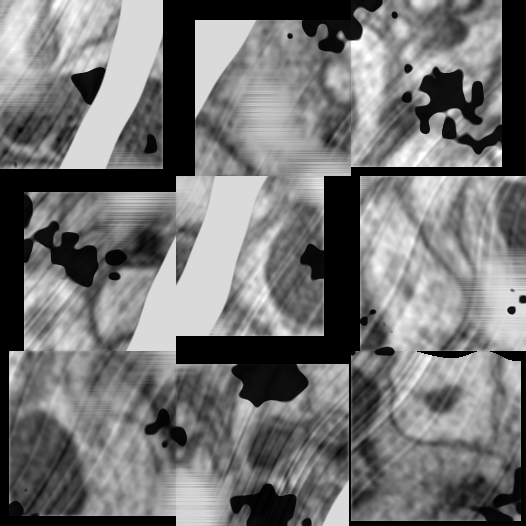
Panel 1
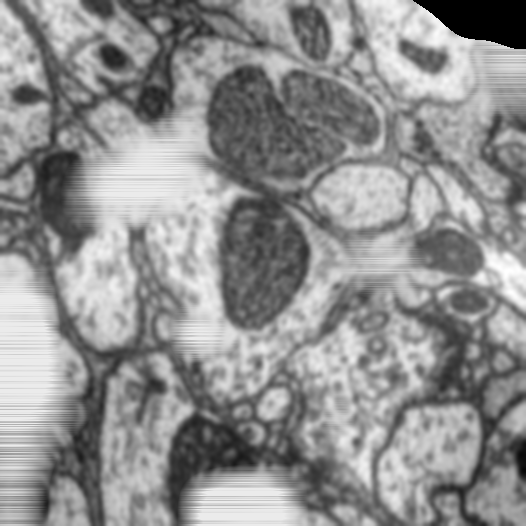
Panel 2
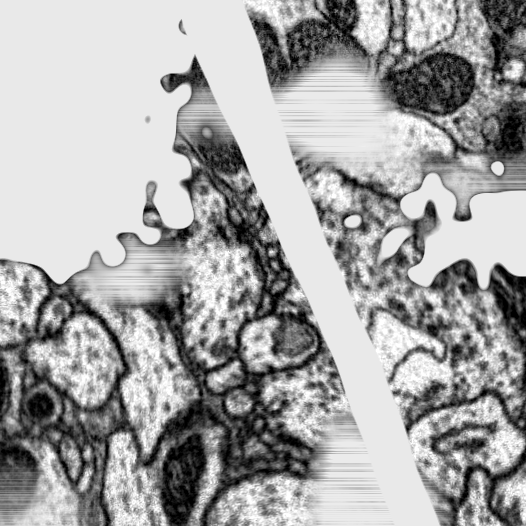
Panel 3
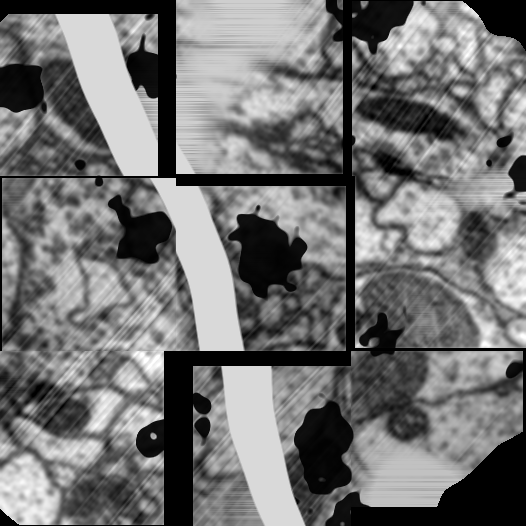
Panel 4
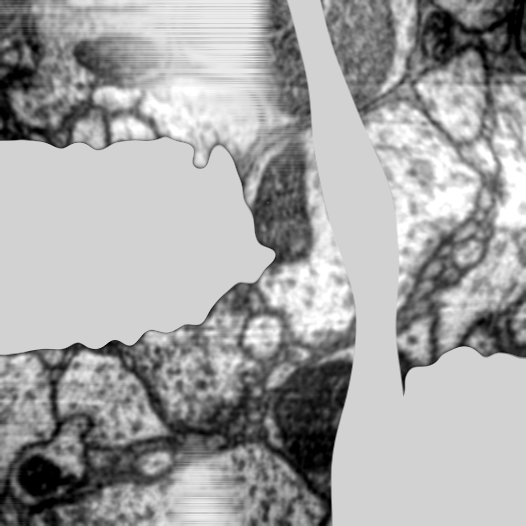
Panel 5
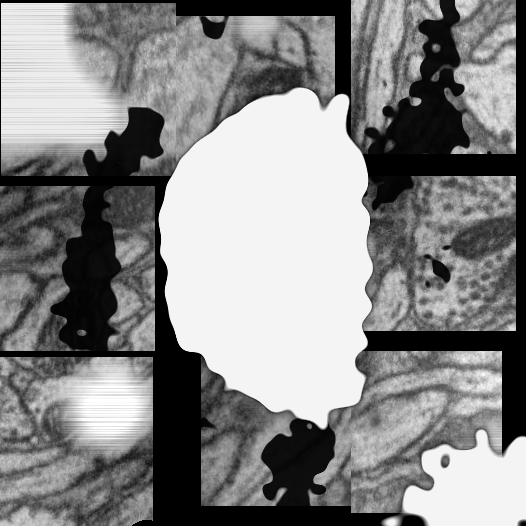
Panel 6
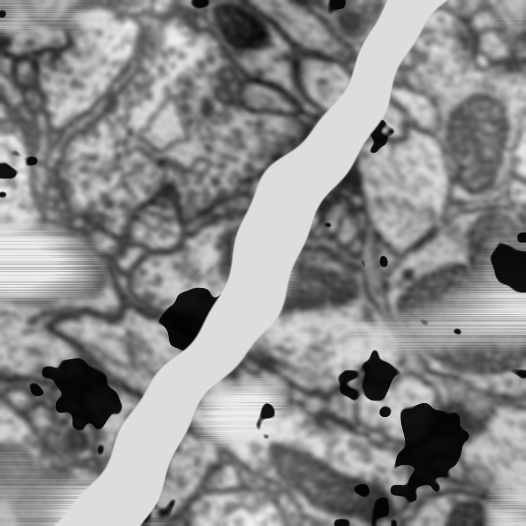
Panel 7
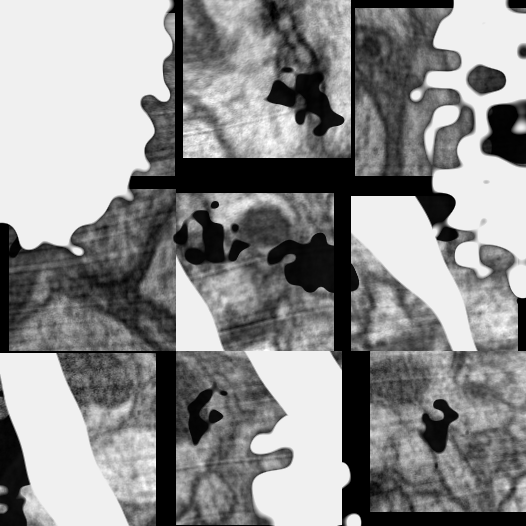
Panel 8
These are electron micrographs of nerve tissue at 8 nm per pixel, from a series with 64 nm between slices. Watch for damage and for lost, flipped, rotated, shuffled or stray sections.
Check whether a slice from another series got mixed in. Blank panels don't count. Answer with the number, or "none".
6

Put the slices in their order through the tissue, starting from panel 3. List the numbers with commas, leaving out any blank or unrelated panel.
3, 4, 7, 8, 5, 1, 2

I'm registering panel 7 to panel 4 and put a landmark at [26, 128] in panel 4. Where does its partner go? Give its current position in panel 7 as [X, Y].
[20, 222]

